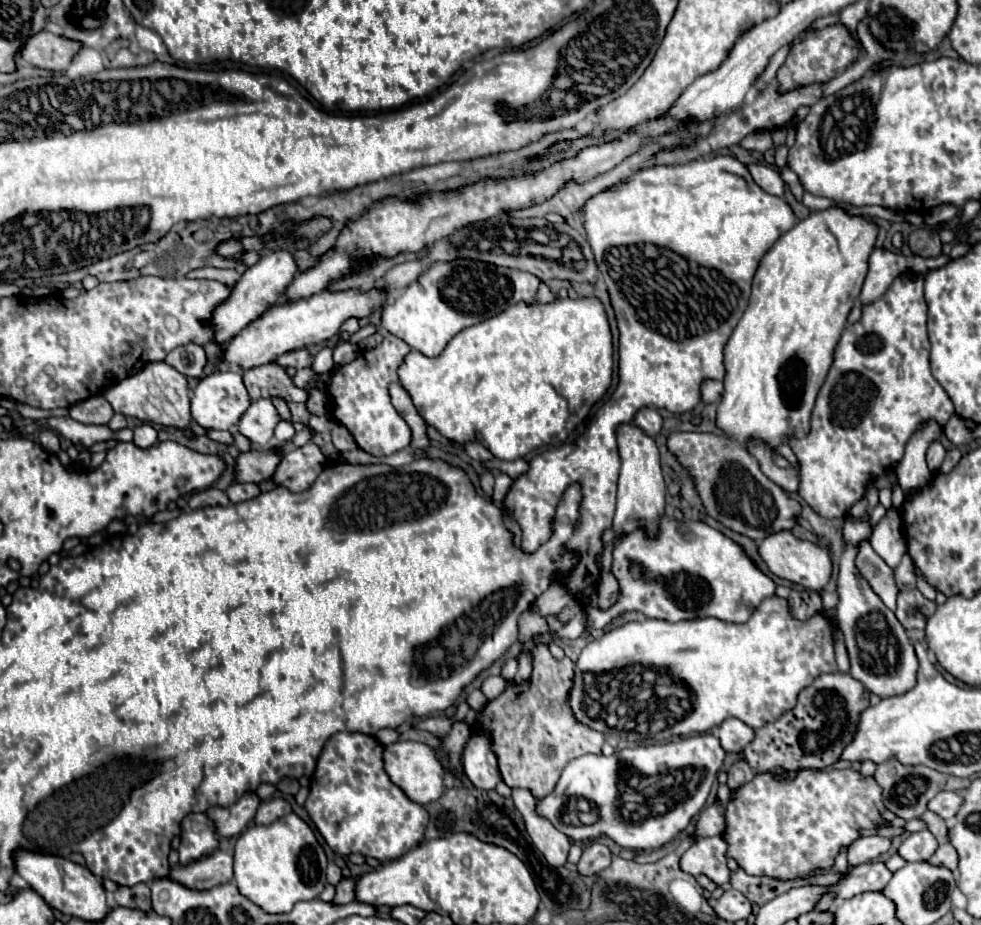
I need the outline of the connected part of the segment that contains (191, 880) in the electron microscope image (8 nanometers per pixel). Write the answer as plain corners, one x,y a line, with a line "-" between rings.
216,850
208,858
200,862
192,862
192,866
178,866
170,870
170,878
196,890
210,890
214,886
222,886
234,878
232,874
232,856

